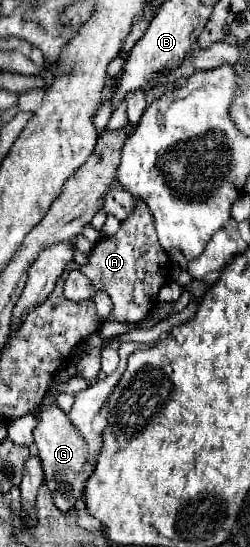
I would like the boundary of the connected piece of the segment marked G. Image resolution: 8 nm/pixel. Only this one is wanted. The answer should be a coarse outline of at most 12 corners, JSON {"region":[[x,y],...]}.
{"region":[[53,403],[33,411],[45,481],[61,511],[75,507],[87,475],[85,443]]}

